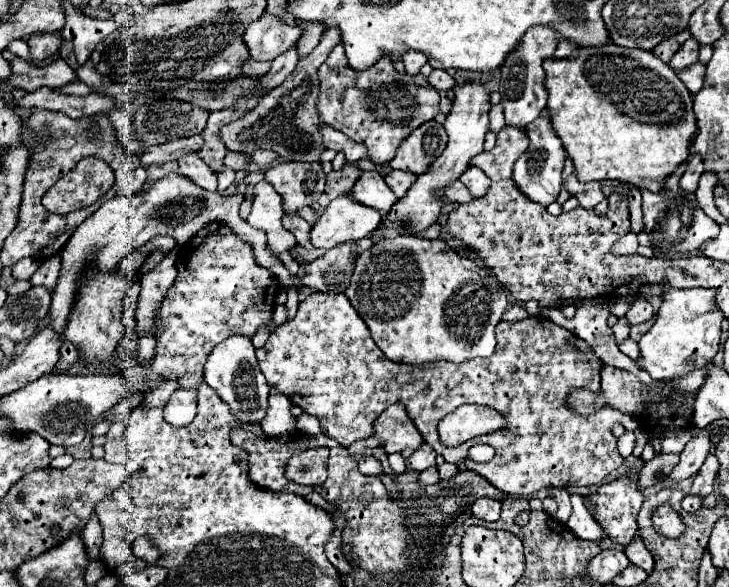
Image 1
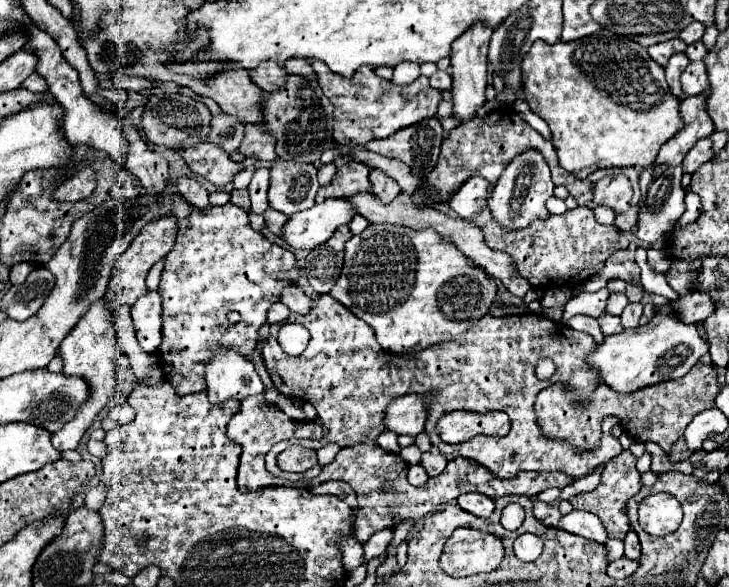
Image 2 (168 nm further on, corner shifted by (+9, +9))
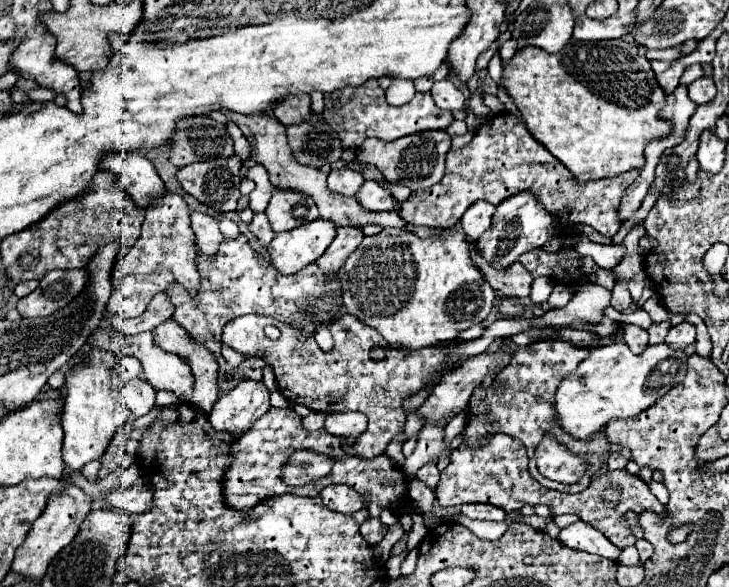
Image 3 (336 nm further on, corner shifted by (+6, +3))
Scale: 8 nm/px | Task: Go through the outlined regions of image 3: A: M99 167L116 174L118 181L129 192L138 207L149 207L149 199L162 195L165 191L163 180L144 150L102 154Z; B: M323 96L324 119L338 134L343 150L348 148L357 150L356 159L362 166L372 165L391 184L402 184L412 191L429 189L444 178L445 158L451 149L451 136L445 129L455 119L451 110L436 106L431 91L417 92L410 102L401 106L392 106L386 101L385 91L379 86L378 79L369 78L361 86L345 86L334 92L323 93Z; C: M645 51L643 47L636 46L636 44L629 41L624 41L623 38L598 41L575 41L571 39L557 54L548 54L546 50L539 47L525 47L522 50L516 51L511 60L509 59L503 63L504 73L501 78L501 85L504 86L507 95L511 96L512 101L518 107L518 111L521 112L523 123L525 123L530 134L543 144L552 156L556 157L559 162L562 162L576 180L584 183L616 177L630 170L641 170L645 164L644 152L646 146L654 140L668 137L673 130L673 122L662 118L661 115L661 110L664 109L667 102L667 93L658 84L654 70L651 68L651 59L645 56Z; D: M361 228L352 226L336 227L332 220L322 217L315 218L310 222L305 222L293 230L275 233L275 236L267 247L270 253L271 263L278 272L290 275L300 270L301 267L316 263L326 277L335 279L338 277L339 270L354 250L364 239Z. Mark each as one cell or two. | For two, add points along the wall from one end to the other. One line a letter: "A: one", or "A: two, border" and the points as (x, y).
A: one
B: two, border (444, 129), (426, 129), (403, 135), (391, 141), (368, 137), (357, 149)
C: one
D: two, border (337, 227), (333, 239), (315, 262)

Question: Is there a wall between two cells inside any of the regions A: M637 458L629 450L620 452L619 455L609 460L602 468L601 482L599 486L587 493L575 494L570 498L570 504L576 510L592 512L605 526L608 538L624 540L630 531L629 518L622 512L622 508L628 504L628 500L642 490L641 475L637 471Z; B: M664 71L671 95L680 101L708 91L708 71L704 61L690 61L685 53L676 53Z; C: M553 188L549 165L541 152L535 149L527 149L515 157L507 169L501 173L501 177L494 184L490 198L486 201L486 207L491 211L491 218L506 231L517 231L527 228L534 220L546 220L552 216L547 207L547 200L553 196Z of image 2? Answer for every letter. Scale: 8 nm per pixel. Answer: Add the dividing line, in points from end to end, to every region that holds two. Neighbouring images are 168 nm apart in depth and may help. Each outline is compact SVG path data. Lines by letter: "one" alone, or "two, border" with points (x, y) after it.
A: one
B: two, border (690, 61), (683, 69), (679, 79), (682, 92), (686, 96)
C: one

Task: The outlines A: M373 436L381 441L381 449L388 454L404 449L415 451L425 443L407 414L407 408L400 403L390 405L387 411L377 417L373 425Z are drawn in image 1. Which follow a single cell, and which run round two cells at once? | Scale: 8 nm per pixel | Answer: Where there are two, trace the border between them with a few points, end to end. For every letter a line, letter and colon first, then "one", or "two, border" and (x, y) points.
A: one

